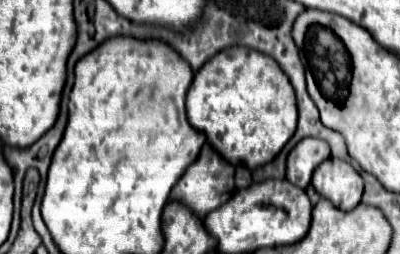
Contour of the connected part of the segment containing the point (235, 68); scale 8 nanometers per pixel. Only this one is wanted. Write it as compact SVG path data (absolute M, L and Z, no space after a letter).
M235 46L215 54L193 78L193 84L187 92L187 118L189 124L205 134L207 142L217 150L223 158L233 162L233 166L247 166L249 170L257 170L271 162L281 148L289 142L297 126L297 106L295 106L295 92L289 78L283 74L279 64L251 48Z

